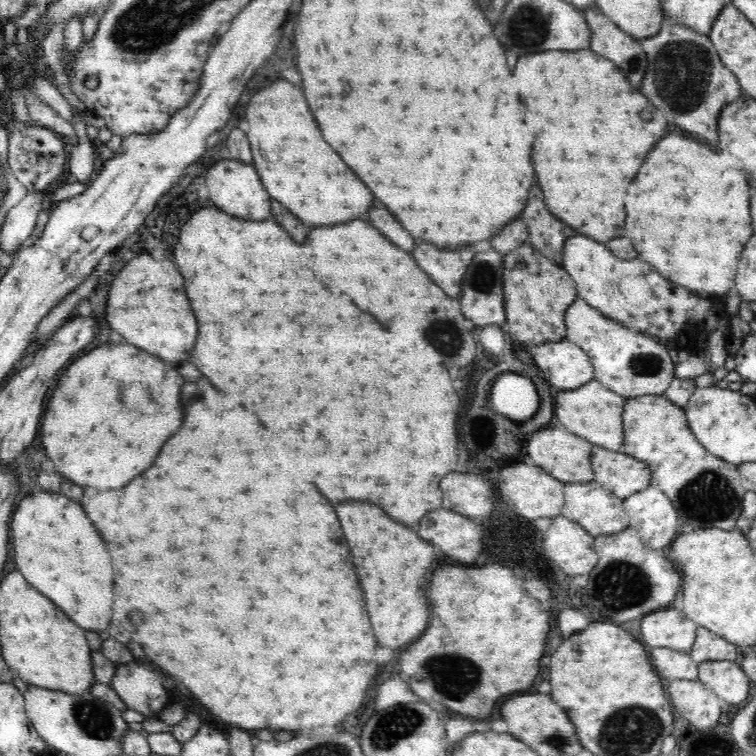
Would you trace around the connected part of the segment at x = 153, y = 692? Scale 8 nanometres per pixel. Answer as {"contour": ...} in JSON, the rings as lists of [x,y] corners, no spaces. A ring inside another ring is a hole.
{"contour":[[[142,662],[116,663],[116,674],[109,686],[120,696],[122,702],[140,714],[153,715],[166,708],[174,700],[170,688],[162,684],[160,676],[152,672]]]}

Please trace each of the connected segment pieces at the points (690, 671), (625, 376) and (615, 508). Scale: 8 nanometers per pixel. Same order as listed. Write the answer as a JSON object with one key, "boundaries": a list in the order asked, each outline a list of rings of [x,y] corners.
{"boundaries":[[[[666,647],[647,648],[649,659],[662,680],[698,680],[697,662],[689,653]]],[[[578,295],[563,313],[566,339],[578,346],[590,359],[594,379],[626,399],[642,395],[664,395],[674,379],[675,364],[665,344],[649,333],[630,328],[602,315]]],[[[594,481],[566,483],[563,486],[568,518],[584,527],[592,536],[613,535],[629,528],[623,500]]]]}

